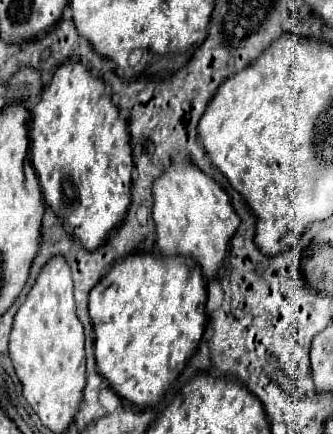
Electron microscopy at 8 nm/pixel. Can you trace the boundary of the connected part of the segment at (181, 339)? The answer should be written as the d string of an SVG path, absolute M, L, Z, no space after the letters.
M131 254L117 262L109 274L89 294L89 314L95 328L97 370L115 394L141 408L155 408L167 388L179 378L187 360L195 354L205 332L207 288L201 268L187 256L149 258L147 254Z

